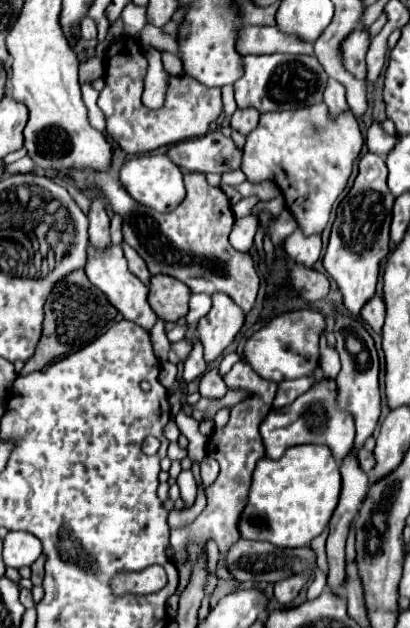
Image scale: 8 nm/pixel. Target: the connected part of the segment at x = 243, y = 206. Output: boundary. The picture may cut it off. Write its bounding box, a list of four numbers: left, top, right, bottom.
[232,196,259,217]

